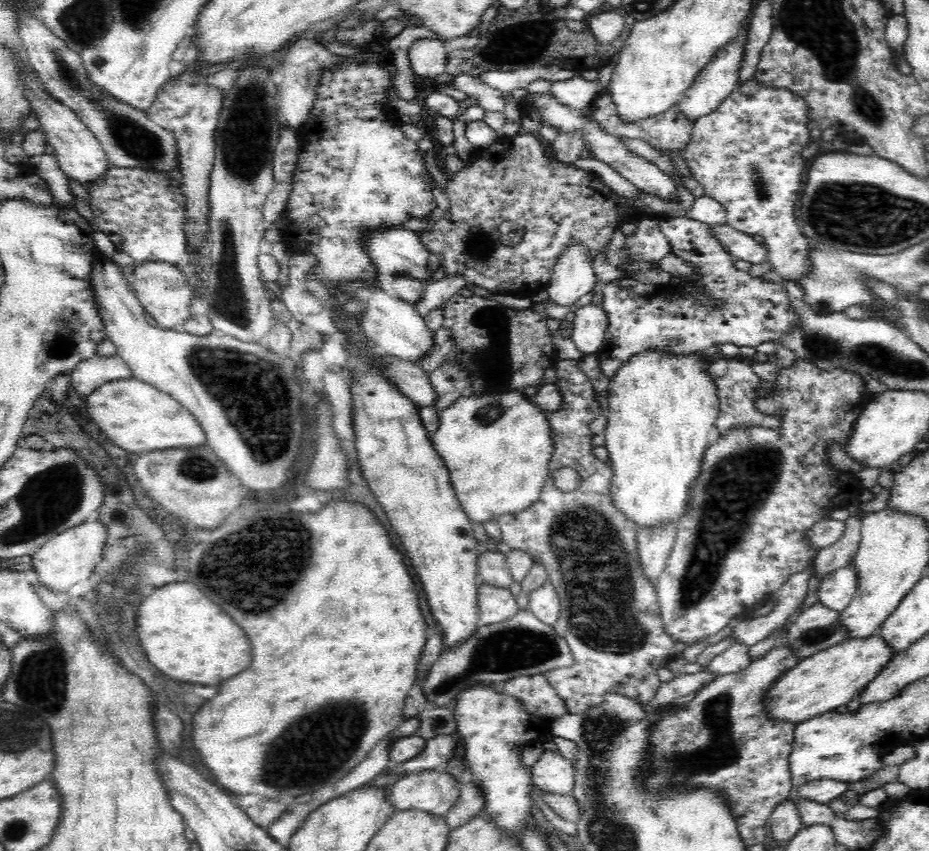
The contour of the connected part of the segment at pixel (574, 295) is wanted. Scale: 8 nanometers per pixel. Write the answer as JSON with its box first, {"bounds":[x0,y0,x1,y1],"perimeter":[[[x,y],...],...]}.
{"bounds":[544,245,596,306],"perimeter":[[[571,245],[562,252],[544,287],[551,302],[568,306],[574,304],[580,296],[592,292],[596,281],[587,248],[584,245]]]}

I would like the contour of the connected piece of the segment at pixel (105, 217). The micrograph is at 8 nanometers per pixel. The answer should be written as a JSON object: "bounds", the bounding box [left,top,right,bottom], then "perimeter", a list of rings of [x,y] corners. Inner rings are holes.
{"bounds":[86,164,187,267],"perimeter":[[[109,164],[104,176],[86,187],[90,194],[88,204],[99,230],[117,250],[130,255],[136,267],[147,261],[165,261],[177,266],[186,255],[187,213],[180,182],[180,173],[160,174],[148,168],[120,168]]]}

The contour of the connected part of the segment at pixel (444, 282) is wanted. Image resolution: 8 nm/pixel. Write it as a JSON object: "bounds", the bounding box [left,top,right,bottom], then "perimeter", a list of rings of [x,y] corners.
{"bounds":[415,275,467,317],"perimeter":[[[460,275],[444,276],[442,279],[432,281],[425,287],[422,298],[415,304],[415,309],[424,317],[434,310],[441,307],[451,296],[454,296],[467,282]]]}

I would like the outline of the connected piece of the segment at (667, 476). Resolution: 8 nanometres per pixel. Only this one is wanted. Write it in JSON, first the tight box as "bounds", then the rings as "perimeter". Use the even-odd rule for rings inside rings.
{"bounds":[603,350,720,526],"perimeter":[[[644,350],[638,352],[634,356],[630,356],[630,360],[626,360],[626,364],[622,364],[622,368],[618,368],[618,372],[614,374],[614,378],[610,379],[607,389],[608,409],[605,414],[607,417],[606,429],[603,432],[605,436],[604,447],[609,452],[609,463],[611,464],[614,476],[612,485],[610,485],[609,493],[613,500],[614,506],[627,517],[639,526],[658,526],[658,524],[676,524],[678,520],[686,514],[688,510],[688,502],[690,502],[690,492],[692,485],[696,483],[702,466],[704,454],[709,446],[708,436],[716,424],[719,414],[720,399],[715,388],[715,380],[713,376],[707,372],[707,366],[714,361],[715,357],[711,357],[709,361],[704,360],[701,352],[694,354],[686,354],[686,356],[678,356],[673,352],[665,352],[665,350]]]}

